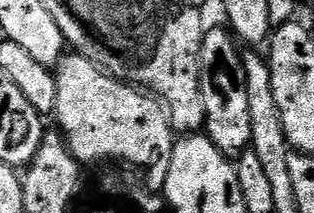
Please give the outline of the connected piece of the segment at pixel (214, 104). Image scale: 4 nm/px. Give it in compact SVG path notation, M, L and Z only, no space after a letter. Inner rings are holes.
M225 28L207 29L201 44L201 98L204 100L204 132L222 155L236 160L249 149L251 116L249 115L246 73L237 43Z

